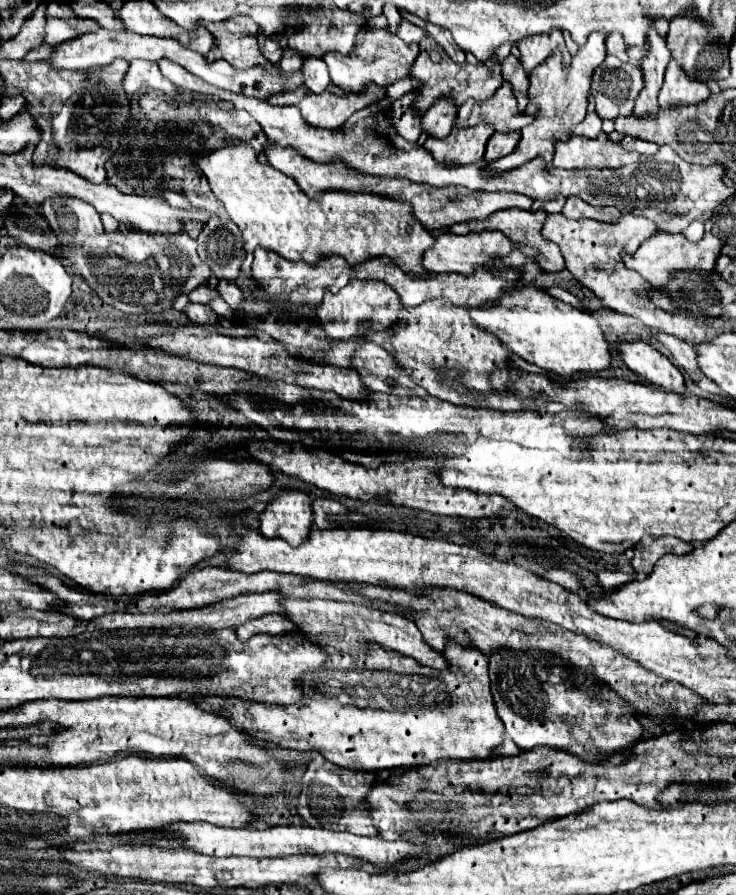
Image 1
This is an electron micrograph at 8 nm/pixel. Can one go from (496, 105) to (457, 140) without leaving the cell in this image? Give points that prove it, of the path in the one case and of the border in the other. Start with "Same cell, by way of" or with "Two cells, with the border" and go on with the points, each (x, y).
Two cells, with the border (454, 126), (461, 129), (486, 122), (489, 126), (493, 127), (495, 132)

